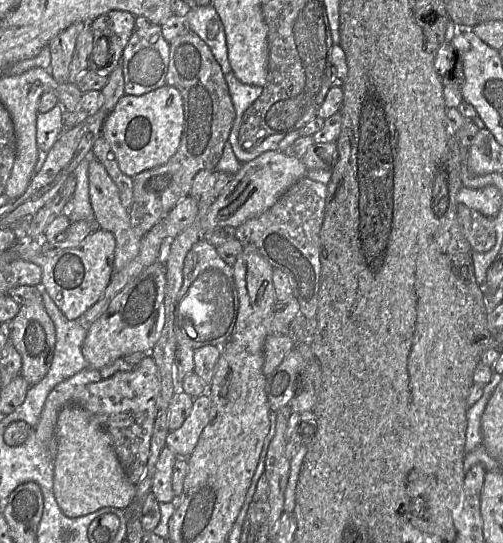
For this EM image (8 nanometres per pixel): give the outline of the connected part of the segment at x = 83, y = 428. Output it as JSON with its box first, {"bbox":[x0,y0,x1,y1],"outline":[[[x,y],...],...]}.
{"bbox":[54,404,137,518],"outline":[[[75,404],[65,405],[58,413],[54,429],[57,442],[54,464],[54,496],[64,515],[77,518],[104,507],[127,509],[136,495],[137,485],[125,474],[113,447],[112,439],[99,420]]]}

